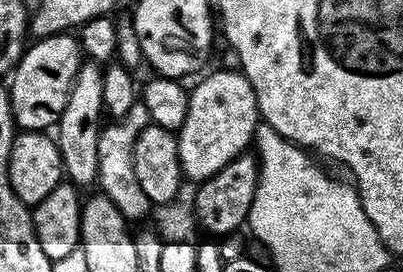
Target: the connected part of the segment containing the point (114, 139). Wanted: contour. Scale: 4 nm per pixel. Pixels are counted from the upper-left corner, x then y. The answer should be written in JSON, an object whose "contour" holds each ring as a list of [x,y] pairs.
{"contour":[[[142,101],[135,102],[126,115],[115,123],[108,124],[101,130],[98,143],[99,175],[97,184],[101,194],[118,207],[120,214],[130,223],[144,218],[152,209],[151,196],[145,189],[142,179],[134,175],[133,147],[137,137],[147,130],[151,117]]]}

